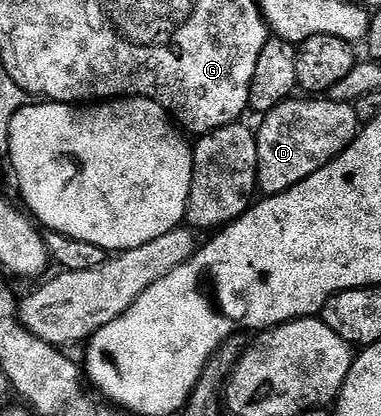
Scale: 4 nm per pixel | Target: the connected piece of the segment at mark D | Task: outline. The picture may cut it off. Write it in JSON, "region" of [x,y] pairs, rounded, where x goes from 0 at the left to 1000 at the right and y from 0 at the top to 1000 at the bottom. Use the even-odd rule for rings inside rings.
{"region":[[[761,233],[727,257],[693,269],[685,305],[672,308],[680,387],[675,447],[688,471],[730,469],[816,416],[837,416],[879,377],[927,346],[942,298],[924,248],[892,248],[861,233]]]}

